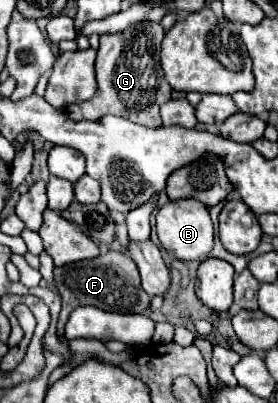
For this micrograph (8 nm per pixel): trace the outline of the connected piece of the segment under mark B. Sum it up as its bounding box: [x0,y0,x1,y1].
[156,198,214,262]

